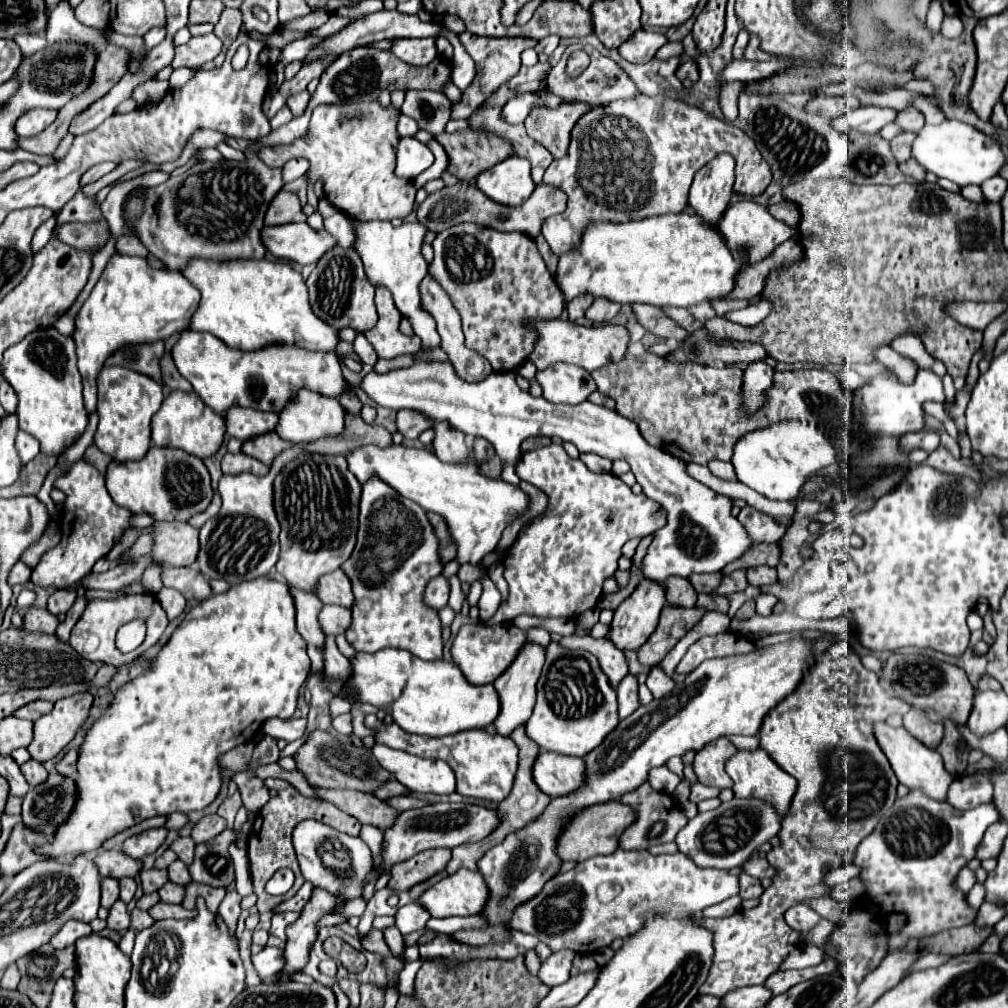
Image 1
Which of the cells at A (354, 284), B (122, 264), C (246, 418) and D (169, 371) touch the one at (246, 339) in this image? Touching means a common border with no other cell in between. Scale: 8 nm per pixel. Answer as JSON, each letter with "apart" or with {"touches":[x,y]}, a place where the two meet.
{"A":{"touches":[313,310]},"B":{"touches":[199,293]},"C":"apart","D":"apart"}

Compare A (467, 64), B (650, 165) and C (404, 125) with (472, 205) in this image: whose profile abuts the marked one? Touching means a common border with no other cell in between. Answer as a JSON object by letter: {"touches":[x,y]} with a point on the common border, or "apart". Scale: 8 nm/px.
{"A":"apart","B":{"touches":[558,213]},"C":"apart"}

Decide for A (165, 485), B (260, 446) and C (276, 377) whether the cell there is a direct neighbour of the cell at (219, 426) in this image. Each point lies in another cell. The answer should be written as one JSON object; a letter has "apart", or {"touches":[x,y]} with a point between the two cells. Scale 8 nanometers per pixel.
{"A":{"touches":[179,449]},"B":"apart","C":{"touches":[206,403]}}

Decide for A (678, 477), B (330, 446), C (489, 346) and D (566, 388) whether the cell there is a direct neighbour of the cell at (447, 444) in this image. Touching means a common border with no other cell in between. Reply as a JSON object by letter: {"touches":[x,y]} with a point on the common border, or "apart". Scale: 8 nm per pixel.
{"A":{"touches":[451,425]},"B":"apart","C":"apart","D":"apart"}

